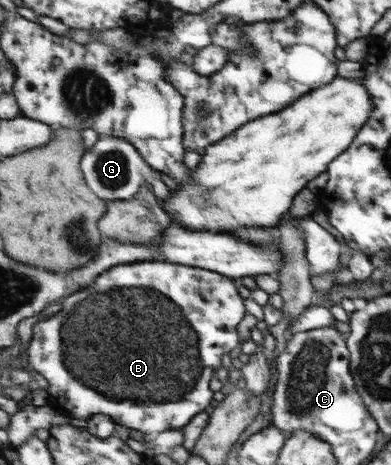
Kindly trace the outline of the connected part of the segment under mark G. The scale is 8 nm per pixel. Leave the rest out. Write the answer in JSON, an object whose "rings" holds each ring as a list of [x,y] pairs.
{"rings":[[[100,135],[95,148],[90,148],[83,158],[83,172],[87,176],[87,184],[91,190],[107,201],[127,201],[134,199],[145,184],[156,175],[161,178],[160,171],[156,171],[144,158],[138,148],[126,138],[118,136]]]}

